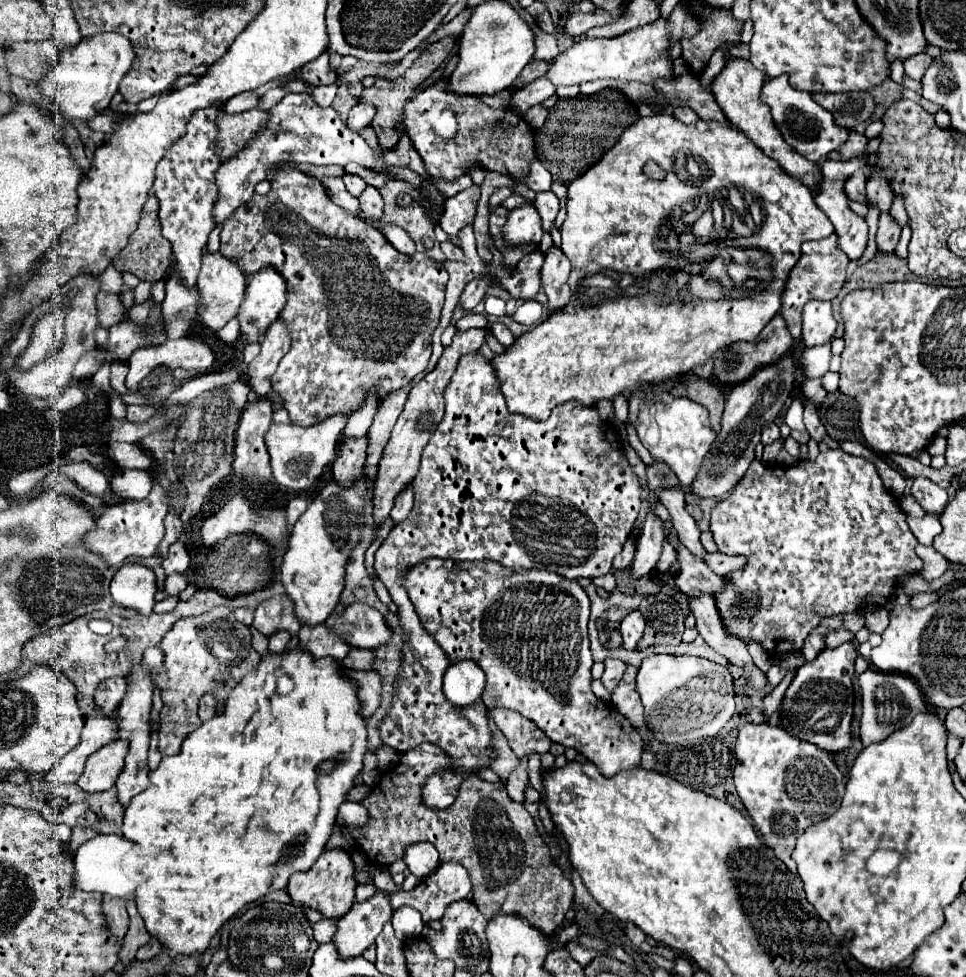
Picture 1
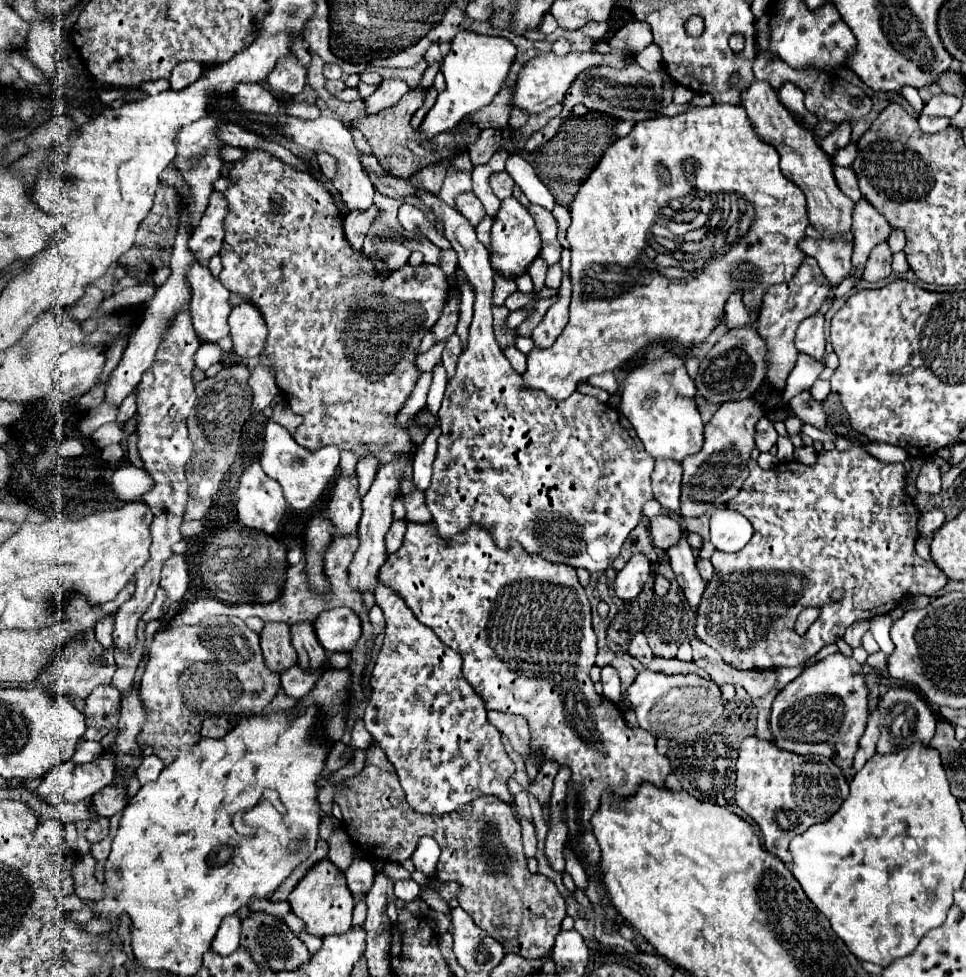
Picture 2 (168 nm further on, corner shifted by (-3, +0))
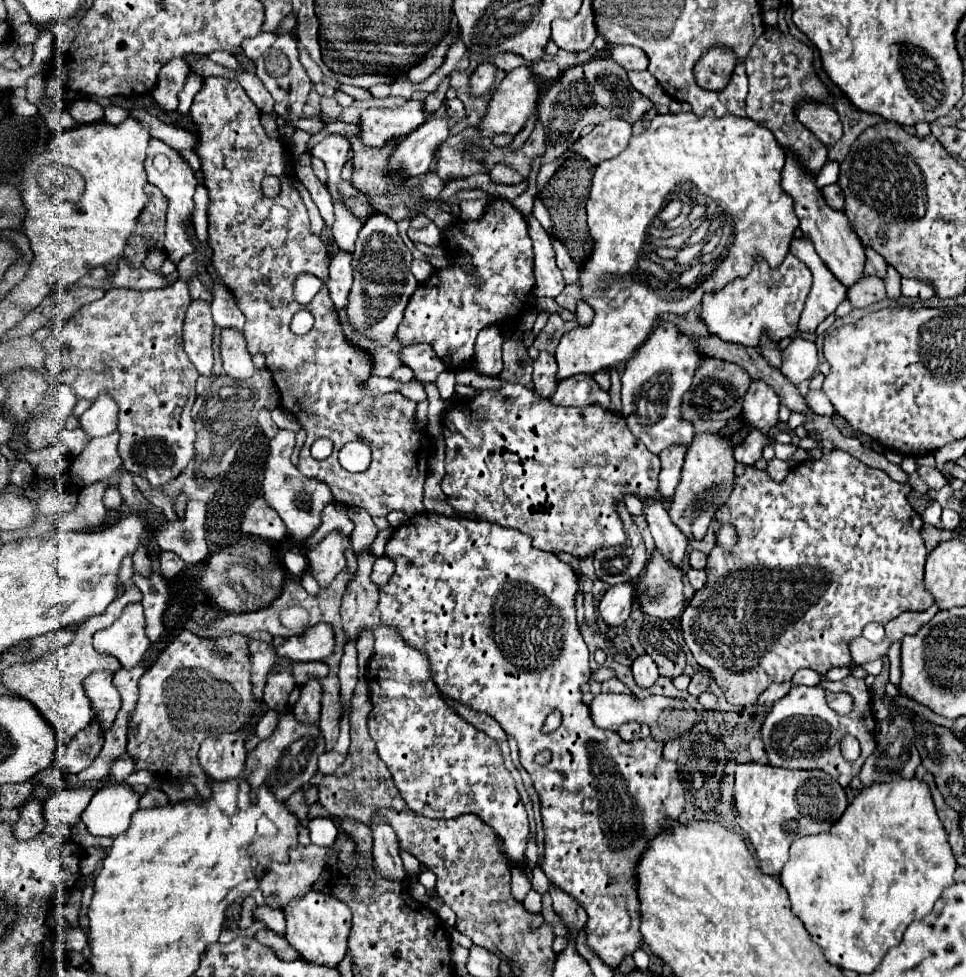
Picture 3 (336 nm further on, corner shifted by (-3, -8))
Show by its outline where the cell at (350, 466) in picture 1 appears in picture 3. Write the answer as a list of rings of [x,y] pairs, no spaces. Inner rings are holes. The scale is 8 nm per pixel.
[[[330,533],[320,545],[316,545],[308,557],[308,571],[320,587],[328,587],[334,577],[346,567],[344,551],[350,547],[350,537]]]

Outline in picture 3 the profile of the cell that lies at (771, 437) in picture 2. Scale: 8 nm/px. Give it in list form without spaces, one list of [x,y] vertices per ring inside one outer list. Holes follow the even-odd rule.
[[[752,431],[748,433],[748,437],[734,449],[734,457],[736,457],[736,463],[742,463],[746,467],[754,465],[756,459],[762,457],[762,447],[770,443],[768,435],[762,435],[758,431]]]

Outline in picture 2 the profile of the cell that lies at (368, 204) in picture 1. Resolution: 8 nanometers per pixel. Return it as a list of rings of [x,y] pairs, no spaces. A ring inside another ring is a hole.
[[[376,205],[368,207],[366,213],[360,213],[360,211],[350,211],[346,217],[344,217],[344,233],[346,233],[346,239],[350,241],[350,245],[354,249],[362,249],[362,243],[364,243],[364,237],[366,233],[370,231],[374,219],[378,215],[378,209]]]

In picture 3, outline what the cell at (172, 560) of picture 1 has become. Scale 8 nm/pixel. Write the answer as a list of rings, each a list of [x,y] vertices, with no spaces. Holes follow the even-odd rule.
[[[152,573],[150,577],[134,575],[134,581],[138,589],[144,593],[142,607],[144,607],[144,617],[146,617],[146,633],[148,639],[154,643],[160,633],[162,633],[162,613],[168,607],[168,583],[164,577]]]

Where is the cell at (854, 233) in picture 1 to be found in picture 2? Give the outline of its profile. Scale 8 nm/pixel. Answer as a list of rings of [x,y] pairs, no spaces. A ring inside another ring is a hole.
[[[806,236],[800,243],[800,249],[814,257],[822,269],[822,273],[828,277],[830,285],[838,285],[852,269],[852,241],[846,237],[832,237],[832,239],[815,239]]]

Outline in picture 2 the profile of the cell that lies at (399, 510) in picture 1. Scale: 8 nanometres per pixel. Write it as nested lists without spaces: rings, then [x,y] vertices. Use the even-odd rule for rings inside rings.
[[[406,519],[392,521],[390,531],[386,533],[386,549],[388,549],[388,553],[394,553],[394,551],[400,549],[402,539],[404,539],[404,529],[406,529],[406,525],[408,525]]]

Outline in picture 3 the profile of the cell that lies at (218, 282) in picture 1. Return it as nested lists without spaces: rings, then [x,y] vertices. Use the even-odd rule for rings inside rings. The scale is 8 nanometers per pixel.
[[[192,301],[184,319],[184,351],[200,375],[212,375],[212,313],[208,303]]]

